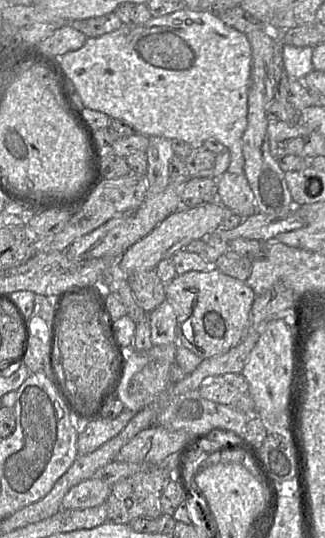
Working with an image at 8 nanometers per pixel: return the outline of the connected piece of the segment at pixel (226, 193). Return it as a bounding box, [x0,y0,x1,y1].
[217,171,255,218]

